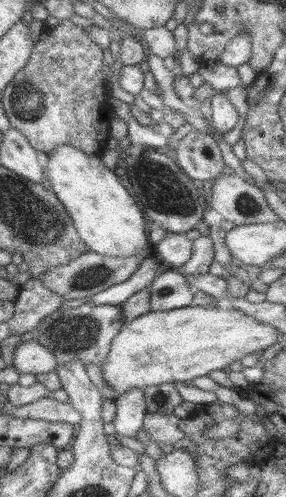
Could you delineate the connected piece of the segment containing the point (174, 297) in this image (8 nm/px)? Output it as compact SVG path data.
M163 267L149 289L151 311L171 311L192 306L194 291L187 278L176 269Z

